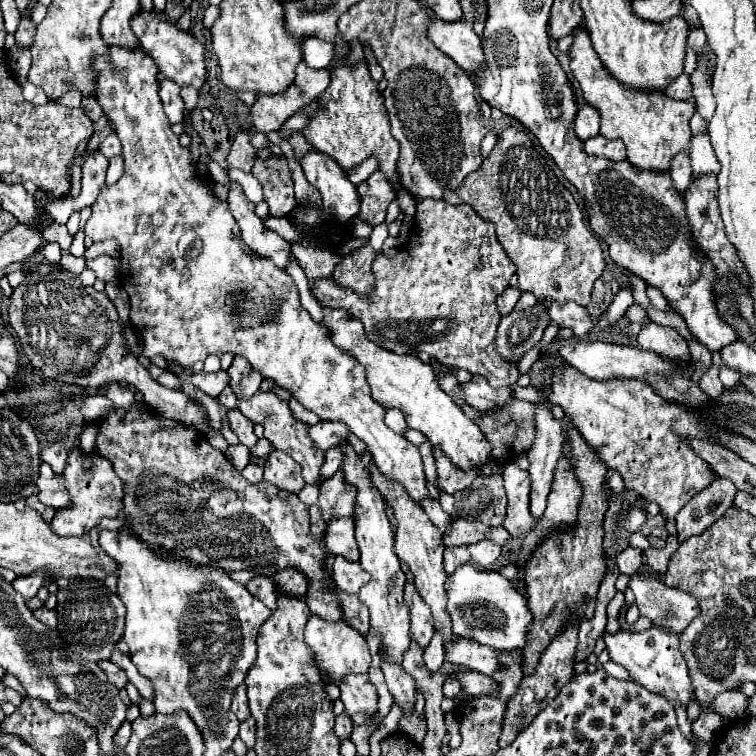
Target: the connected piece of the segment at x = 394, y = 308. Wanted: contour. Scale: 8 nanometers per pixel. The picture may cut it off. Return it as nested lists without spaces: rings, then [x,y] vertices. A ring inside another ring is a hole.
[[[423,199],[417,201],[417,215],[409,235],[409,245],[399,249],[393,259],[385,255],[377,255],[373,263],[375,273],[375,293],[365,303],[365,307],[357,307],[357,297],[349,289],[343,289],[331,277],[319,279],[311,293],[325,307],[343,307],[353,317],[361,319],[365,325],[365,333],[377,345],[399,353],[399,355],[415,355],[429,353],[439,363],[449,367],[467,369],[473,375],[487,377],[491,387],[513,385],[519,377],[517,367],[507,359],[495,353],[495,331],[501,321],[495,299],[509,287],[509,279],[515,273],[515,265],[511,265],[509,257],[503,253],[495,237],[495,225],[491,221],[481,219],[469,205],[451,205],[447,201]]]

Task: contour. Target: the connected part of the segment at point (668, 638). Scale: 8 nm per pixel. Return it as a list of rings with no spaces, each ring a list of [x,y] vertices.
[[[649,627],[647,631],[641,633],[631,633],[631,631],[619,631],[613,635],[607,633],[605,643],[611,661],[623,665],[629,671],[631,679],[643,685],[647,691],[657,693],[671,703],[679,703],[683,709],[687,709],[689,701],[693,701],[693,685],[687,673],[687,663],[679,651],[677,635],[671,635],[657,627]]]

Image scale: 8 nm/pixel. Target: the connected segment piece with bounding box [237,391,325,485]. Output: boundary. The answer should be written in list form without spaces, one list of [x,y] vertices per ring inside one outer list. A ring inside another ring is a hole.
[[[255,393],[255,397],[247,399],[247,401],[239,401],[237,403],[239,411],[251,419],[253,423],[261,423],[265,427],[265,437],[273,443],[273,447],[277,451],[283,451],[287,455],[291,455],[301,467],[303,467],[303,479],[305,483],[309,485],[319,485],[319,479],[321,479],[321,467],[323,467],[323,461],[325,461],[325,451],[319,449],[311,437],[309,437],[309,427],[307,423],[299,421],[293,417],[287,401],[279,401],[279,397],[275,397],[275,393]]]

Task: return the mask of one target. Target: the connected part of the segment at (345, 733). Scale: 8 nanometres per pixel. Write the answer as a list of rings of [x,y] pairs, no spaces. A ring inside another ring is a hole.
[[[341,713],[337,717],[337,723],[335,723],[335,733],[337,737],[343,741],[343,739],[349,739],[351,737],[351,731],[353,731],[355,723],[351,721],[351,717],[347,717],[347,713]]]

